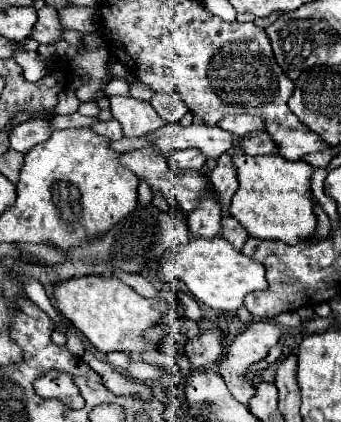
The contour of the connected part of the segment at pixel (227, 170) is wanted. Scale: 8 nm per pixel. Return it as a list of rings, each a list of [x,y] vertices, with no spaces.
[[[224,153],[220,159],[218,159],[218,165],[216,169],[210,173],[210,181],[214,183],[214,189],[222,195],[222,213],[228,215],[228,205],[230,205],[230,199],[232,195],[236,193],[238,189],[238,175],[236,175],[236,169],[234,169],[234,163],[232,163],[232,155],[230,153]]]

